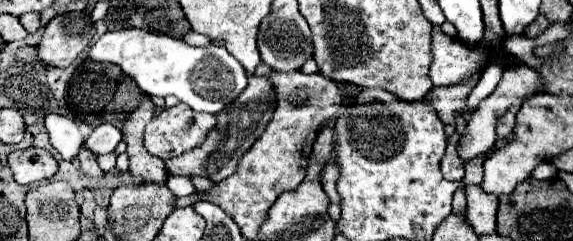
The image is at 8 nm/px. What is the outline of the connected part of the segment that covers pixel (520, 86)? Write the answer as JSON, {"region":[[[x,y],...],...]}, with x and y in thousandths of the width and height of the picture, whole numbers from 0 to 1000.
{"region":[[[918,266],[887,274],[887,282],[880,290],[876,332],[873,332],[873,349],[866,357],[866,373],[862,373],[848,415],[841,415],[831,456],[824,456],[824,481],[820,481],[820,498],[817,498],[817,515],[813,515],[813,539],[810,539],[810,556],[806,556],[803,589],[799,589],[799,647],[803,647],[803,664],[806,664],[810,680],[862,606],[862,589],[866,589],[866,506],[869,506],[869,490],[880,481],[880,465],[887,456],[887,440],[890,440],[901,407],[918,407],[918,398],[928,398],[928,390],[935,390],[935,382],[946,382],[946,349],[942,349],[942,340],[946,340],[942,315],[939,315],[928,282],[921,282]]]}

